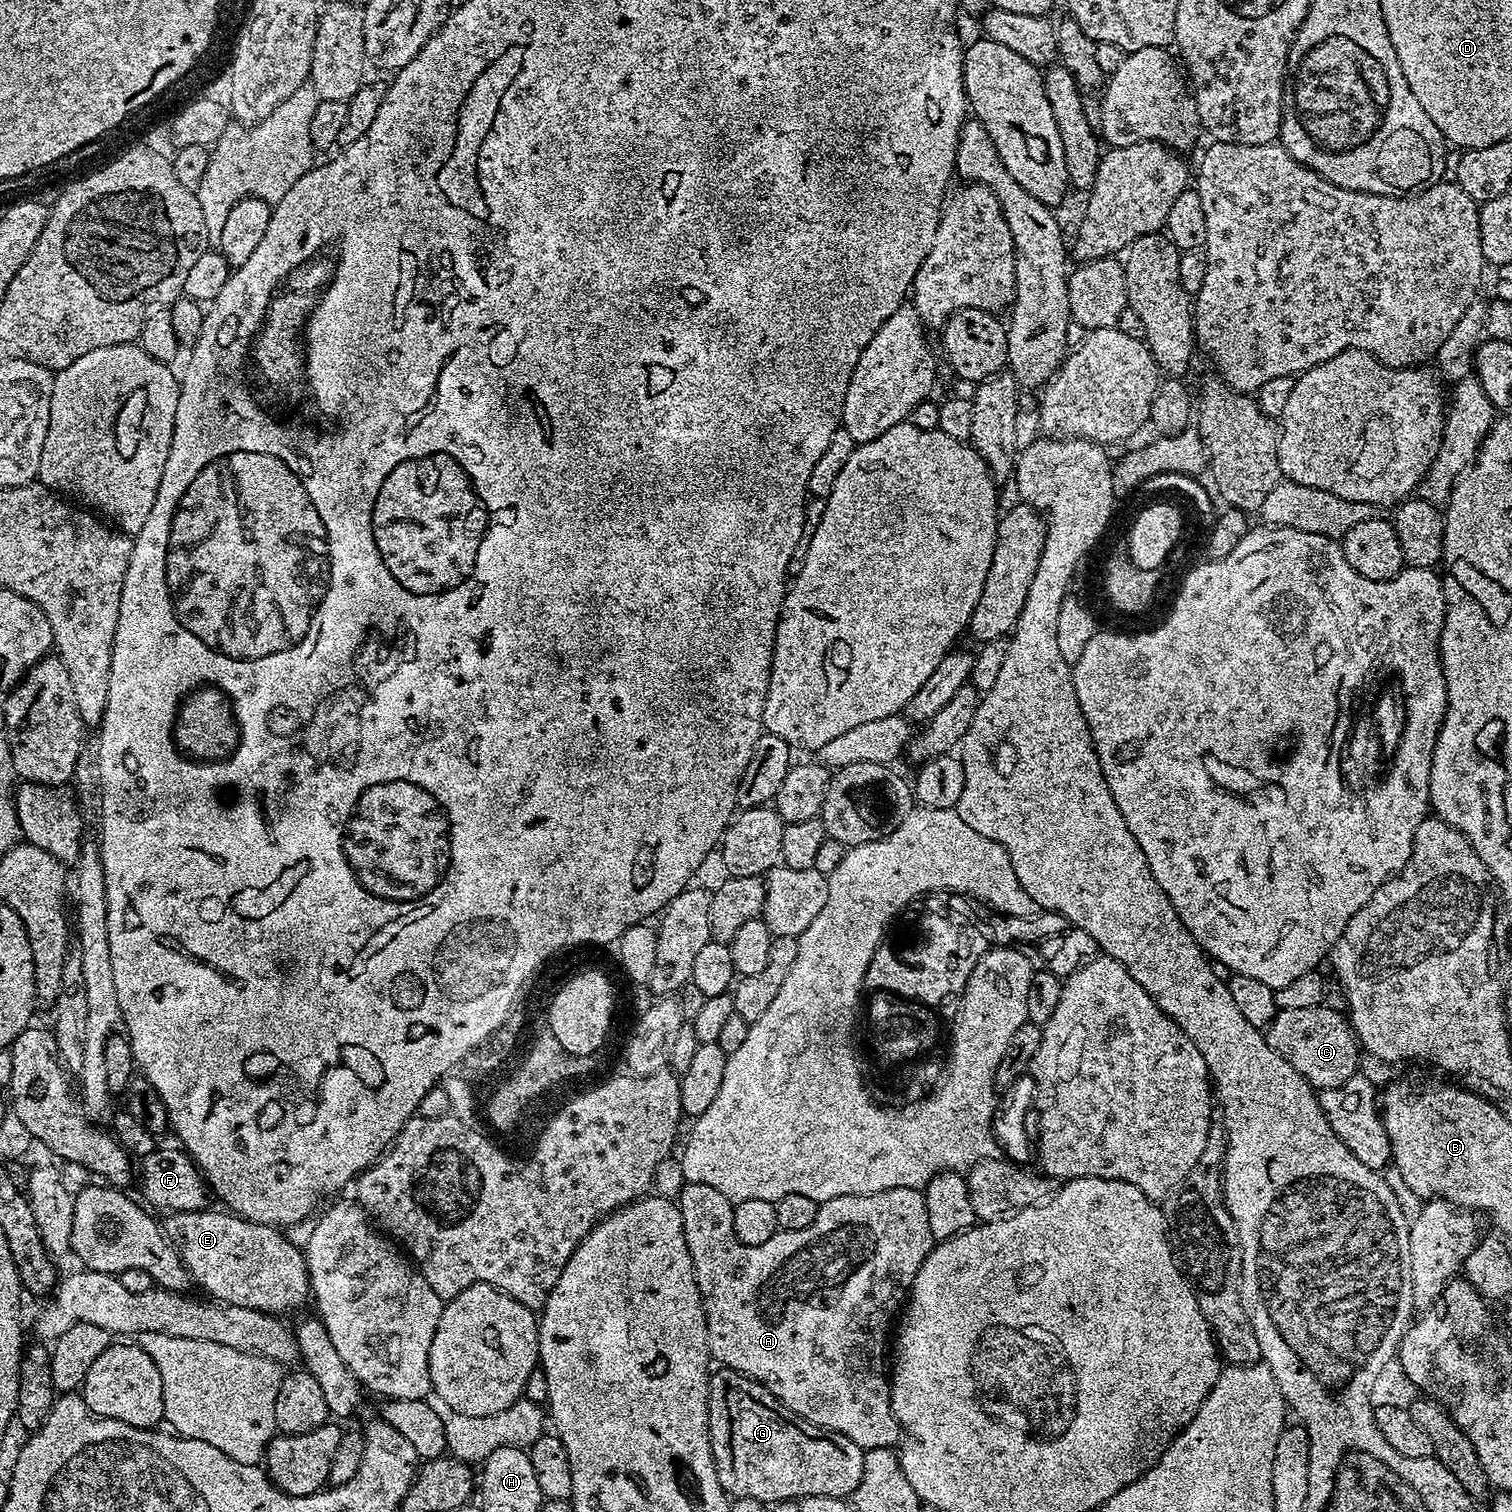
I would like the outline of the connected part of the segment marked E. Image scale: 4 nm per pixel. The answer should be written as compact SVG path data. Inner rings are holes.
M201 1210L199 1212L174 1212L165 1215L162 1220L162 1227L164 1235L172 1241L178 1254L182 1258L182 1262L186 1266L186 1270L194 1281L195 1287L201 1288L201 1293L207 1294L213 1301L229 1304L230 1306L246 1306L247 1308L253 1308L254 1310L262 1310L263 1312L270 1312L273 1314L285 1314L291 1308L300 1308L304 1303L309 1303L312 1295L312 1287L310 1286L310 1278L308 1277L308 1267L306 1266L306 1258L302 1251L301 1245L291 1244L286 1237L283 1236L279 1227L271 1224L256 1224L252 1220L246 1220L243 1216L233 1214L228 1210L219 1210L220 1212L212 1212L213 1210Z

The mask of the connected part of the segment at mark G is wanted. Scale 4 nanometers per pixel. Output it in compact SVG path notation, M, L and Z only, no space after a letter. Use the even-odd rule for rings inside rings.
M717 1367L708 1377L708 1433L718 1482L722 1482L724 1491L732 1498L758 1498L769 1506L784 1501L799 1501L802 1496L814 1494L848 1498L858 1482L862 1482L865 1449L846 1438L846 1434L829 1432L827 1428L820 1428L794 1414L794 1410L770 1394L766 1386L732 1368Z

